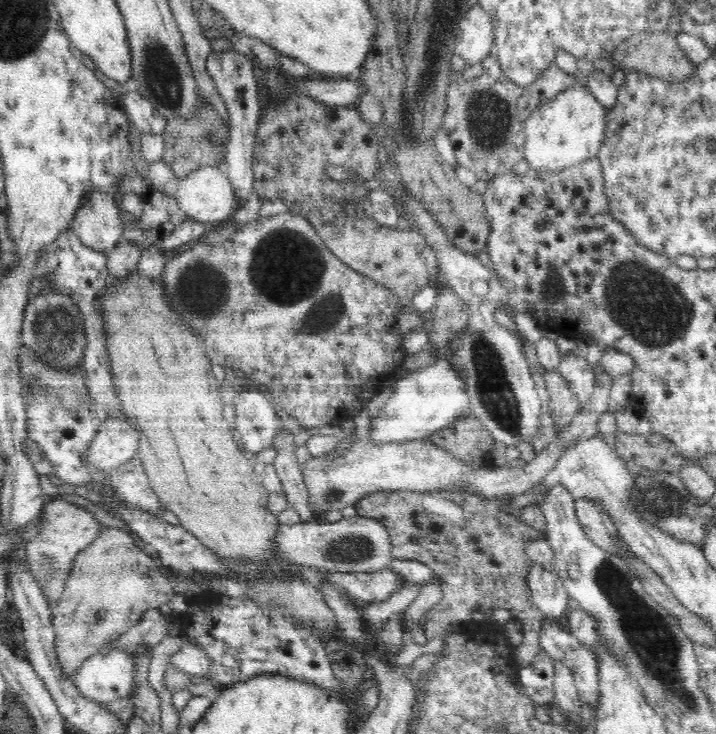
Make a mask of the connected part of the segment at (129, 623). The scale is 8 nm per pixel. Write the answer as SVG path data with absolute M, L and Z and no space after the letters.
M103 527L96 540L76 555L66 584L62 597L52 606L51 619L55 630L55 651L59 667L73 683L76 670L86 659L100 652L107 643L134 626L143 612L159 608L175 596L168 577L160 572L154 559L137 547L130 534L116 528Z

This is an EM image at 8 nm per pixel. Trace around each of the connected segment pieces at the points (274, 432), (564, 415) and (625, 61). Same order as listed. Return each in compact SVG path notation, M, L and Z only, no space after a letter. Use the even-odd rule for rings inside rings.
M250 386L240 388L233 400L235 405L235 428L240 434L247 454L250 456L270 447L274 442L274 436L278 436L280 432L288 431L282 426L282 418L278 416L269 399L265 389Z
M544 372L546 390L549 393L550 403L548 408L555 429L562 432L571 423L573 416L581 410L580 403L572 389L568 387L568 381L559 372Z
M668 31L651 32L644 35L638 33L621 43L617 50L610 56L615 68L632 72L642 71L653 77L664 79L666 83L674 83L686 80L694 74L696 65L688 60L688 57L681 51L677 39Z

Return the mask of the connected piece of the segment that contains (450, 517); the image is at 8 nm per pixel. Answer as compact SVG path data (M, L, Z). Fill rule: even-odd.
M379 491L371 493L356 502L357 516L372 518L380 522L389 533L393 546L393 556L398 559L417 560L427 564L438 576L438 584L442 591L442 599L426 614L423 623L425 637L429 641L433 638L444 637L448 632L456 632L460 624L470 619L472 612L483 612L484 622L490 623L492 608L506 608L512 618L518 618L523 625L524 633L521 643L516 646L513 654L513 664L525 667L536 661L536 656L542 651L539 645L540 629L545 614L532 601L532 594L528 589L527 572L530 560L524 550L524 543L532 539L546 539L547 533L541 534L521 521L521 509L513 513L503 510L510 499L484 499L470 492L441 491L434 493L411 493ZM444 580L468 580L462 588L454 588ZM476 580L494 580L494 584L486 584L486 592L478 592Z

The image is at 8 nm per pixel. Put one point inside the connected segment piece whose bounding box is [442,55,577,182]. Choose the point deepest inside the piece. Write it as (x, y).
(486, 112)

